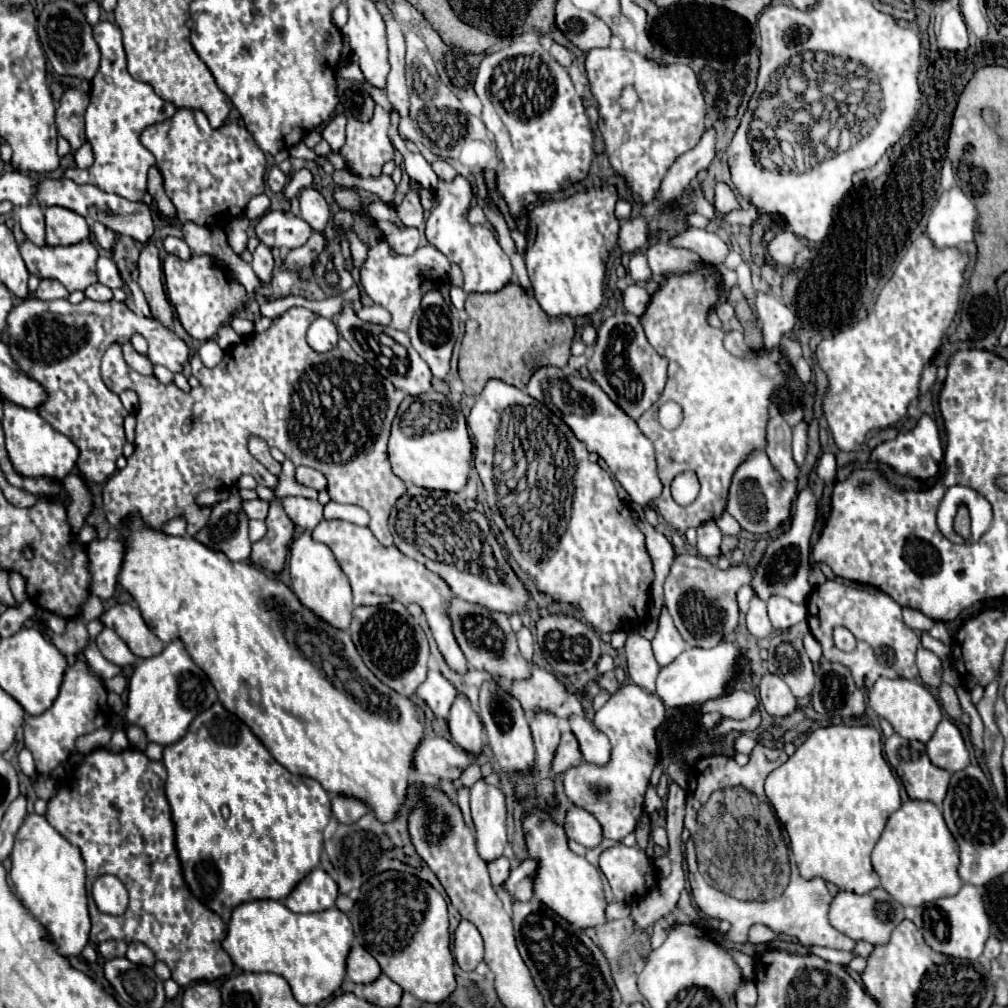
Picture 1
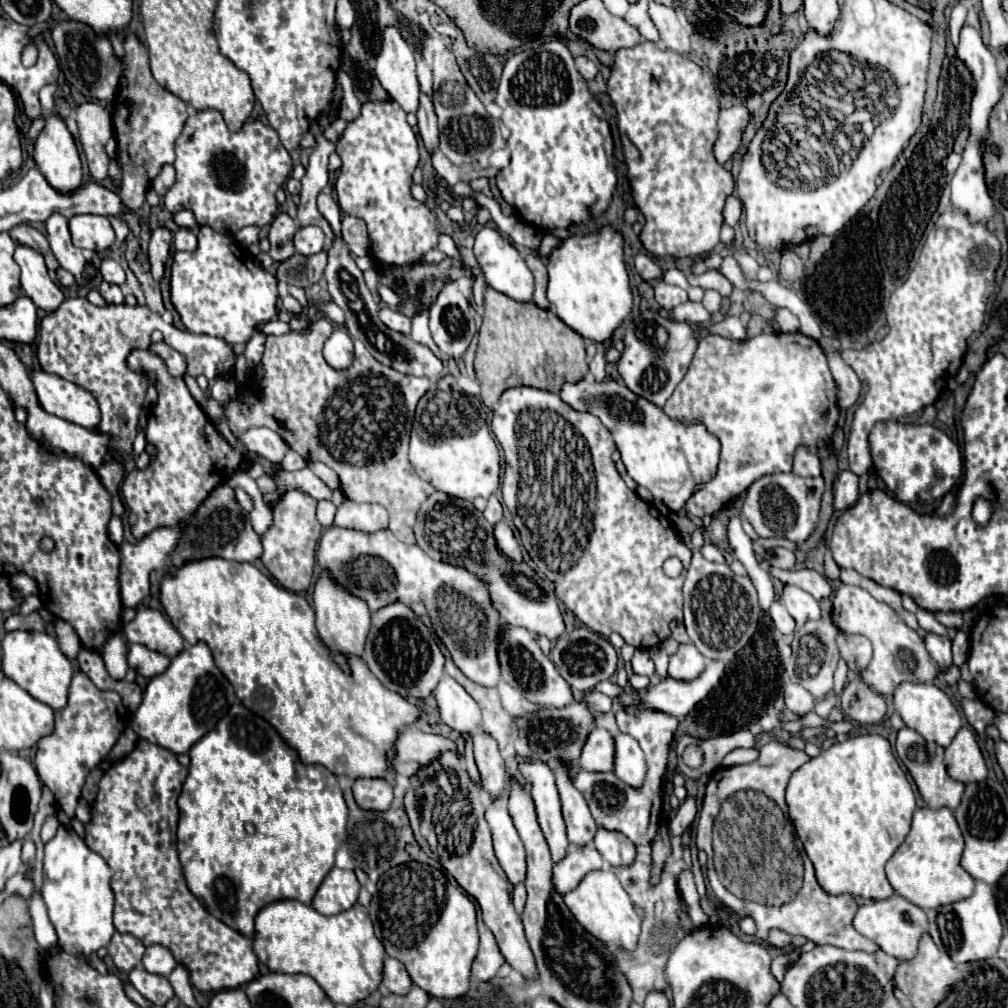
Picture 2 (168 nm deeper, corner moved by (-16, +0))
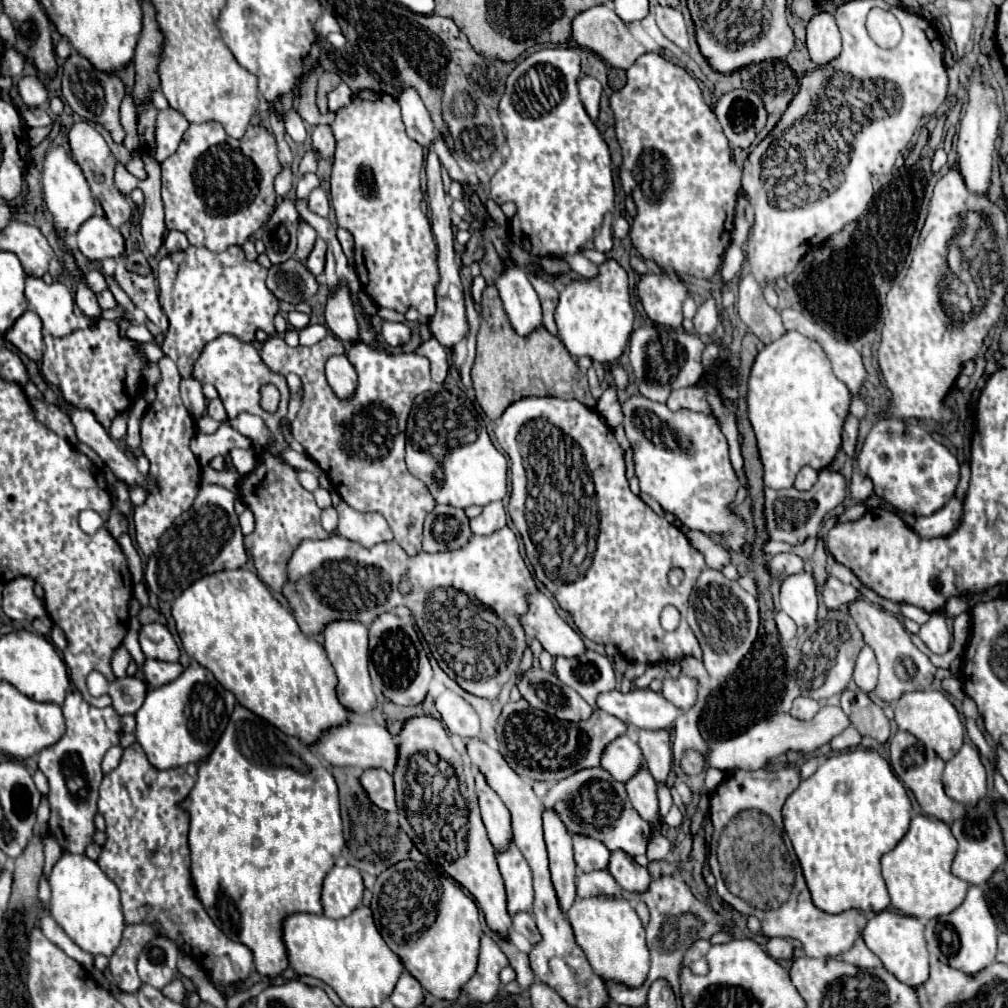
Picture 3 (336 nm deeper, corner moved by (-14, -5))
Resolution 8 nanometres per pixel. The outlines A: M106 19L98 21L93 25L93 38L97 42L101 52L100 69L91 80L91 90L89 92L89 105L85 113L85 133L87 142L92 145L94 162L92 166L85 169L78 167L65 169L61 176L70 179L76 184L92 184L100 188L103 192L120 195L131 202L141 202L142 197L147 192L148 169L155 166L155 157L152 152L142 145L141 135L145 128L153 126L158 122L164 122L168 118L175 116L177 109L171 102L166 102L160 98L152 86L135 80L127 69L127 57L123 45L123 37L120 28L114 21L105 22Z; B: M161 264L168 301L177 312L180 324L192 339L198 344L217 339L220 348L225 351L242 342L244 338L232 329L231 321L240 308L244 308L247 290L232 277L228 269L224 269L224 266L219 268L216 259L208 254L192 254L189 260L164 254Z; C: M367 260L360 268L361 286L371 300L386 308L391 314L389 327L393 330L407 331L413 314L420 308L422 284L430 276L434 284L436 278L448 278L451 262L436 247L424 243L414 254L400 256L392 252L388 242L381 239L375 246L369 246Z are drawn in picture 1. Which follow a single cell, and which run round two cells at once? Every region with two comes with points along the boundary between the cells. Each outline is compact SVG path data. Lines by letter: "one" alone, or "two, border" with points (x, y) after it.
A: one
B: one
C: one

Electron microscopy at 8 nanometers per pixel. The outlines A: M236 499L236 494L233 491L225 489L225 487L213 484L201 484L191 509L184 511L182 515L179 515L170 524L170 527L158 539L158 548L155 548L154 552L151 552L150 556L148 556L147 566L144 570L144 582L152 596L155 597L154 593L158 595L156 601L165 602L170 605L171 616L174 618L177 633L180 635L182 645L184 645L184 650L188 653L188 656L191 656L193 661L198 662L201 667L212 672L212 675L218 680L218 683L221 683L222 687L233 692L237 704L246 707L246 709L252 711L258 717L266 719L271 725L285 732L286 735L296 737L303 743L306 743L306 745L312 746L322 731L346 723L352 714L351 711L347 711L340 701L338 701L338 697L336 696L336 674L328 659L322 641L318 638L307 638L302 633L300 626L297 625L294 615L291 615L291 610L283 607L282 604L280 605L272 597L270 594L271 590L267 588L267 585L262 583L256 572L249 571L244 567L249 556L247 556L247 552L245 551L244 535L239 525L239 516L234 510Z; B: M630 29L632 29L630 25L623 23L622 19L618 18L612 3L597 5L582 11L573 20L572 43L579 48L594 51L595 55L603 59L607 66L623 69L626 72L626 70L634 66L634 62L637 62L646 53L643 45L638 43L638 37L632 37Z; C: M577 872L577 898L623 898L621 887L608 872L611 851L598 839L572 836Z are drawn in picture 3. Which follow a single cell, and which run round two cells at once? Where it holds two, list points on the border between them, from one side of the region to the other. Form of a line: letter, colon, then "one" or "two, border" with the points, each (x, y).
A: two, border (243, 567), (205, 574), (192, 582), (169, 604)
B: one
C: two, border (607, 870), (592, 870), (589, 873), (578, 871)

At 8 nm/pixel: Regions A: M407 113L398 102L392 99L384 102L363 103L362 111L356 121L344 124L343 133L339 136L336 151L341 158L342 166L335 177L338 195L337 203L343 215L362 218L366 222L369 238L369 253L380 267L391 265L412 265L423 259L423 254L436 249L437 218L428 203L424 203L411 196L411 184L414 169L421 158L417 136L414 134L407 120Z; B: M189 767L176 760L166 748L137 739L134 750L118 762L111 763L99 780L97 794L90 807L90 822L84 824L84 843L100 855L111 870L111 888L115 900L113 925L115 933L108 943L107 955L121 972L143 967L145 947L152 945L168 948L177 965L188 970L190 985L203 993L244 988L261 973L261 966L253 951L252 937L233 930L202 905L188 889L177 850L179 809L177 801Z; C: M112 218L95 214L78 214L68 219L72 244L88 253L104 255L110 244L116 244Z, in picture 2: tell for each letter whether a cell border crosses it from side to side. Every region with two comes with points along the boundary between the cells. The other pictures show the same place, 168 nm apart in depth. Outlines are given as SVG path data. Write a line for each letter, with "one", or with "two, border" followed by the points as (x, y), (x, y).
A: one
B: two, border (115, 932), (129, 933), (145, 946)
C: one

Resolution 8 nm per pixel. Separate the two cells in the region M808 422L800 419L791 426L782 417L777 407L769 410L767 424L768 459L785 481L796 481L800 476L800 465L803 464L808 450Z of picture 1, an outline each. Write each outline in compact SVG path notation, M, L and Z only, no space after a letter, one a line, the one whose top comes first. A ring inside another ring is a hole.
M772 406L769 410L765 451L777 474L785 481L796 481L800 476L800 467L794 461L791 442L792 426L784 420L782 412Z
M800 419L797 424L792 426L791 448L794 461L800 466L807 456L808 450L808 422Z

